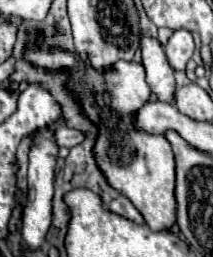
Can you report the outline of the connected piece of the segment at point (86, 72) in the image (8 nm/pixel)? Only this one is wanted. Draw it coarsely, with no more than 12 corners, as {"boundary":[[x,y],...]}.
{"boundary":[[63,49],[27,59],[71,71],[97,125],[95,157],[153,231],[175,225],[175,159],[133,129],[149,101],[143,65],[101,75]]}

